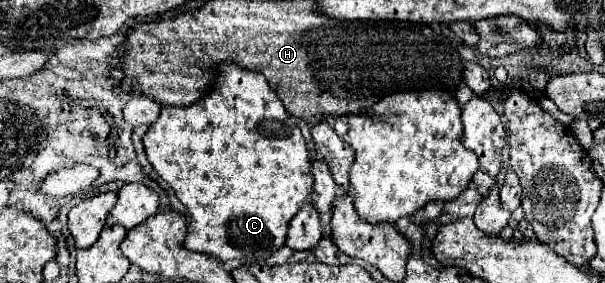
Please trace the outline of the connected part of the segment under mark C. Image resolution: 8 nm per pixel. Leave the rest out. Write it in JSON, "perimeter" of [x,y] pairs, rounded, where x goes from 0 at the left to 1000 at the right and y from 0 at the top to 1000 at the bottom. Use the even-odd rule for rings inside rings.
{"perimeter":[[[372,216],[372,223],[359,230],[355,244],[359,244],[359,272],[355,272],[355,286],[349,300],[352,314],[339,336],[339,350],[329,350],[326,364],[316,364],[309,378],[266,378],[263,420],[236,477],[236,519],[240,519],[243,562],[253,583],[253,597],[260,604],[260,618],[266,633],[273,633],[286,661],[293,703],[312,739],[316,774],[312,774],[309,837],[306,837],[306,873],[309,880],[326,887],[326,894],[339,894],[339,901],[352,901],[362,922],[395,915],[395,922],[405,922],[405,929],[431,929],[431,922],[445,915],[461,873],[471,866],[471,823],[474,823],[478,781],[498,739],[498,717],[504,717],[507,696],[514,689],[514,675],[517,675],[514,576],[511,576],[504,491],[501,491],[494,449],[484,435],[481,406],[471,392],[468,364],[451,329],[451,314],[445,307],[445,293],[438,286],[438,272],[431,258],[421,258],[421,251],[412,251],[412,244],[398,244],[395,230],[388,230],[382,216]]]}

